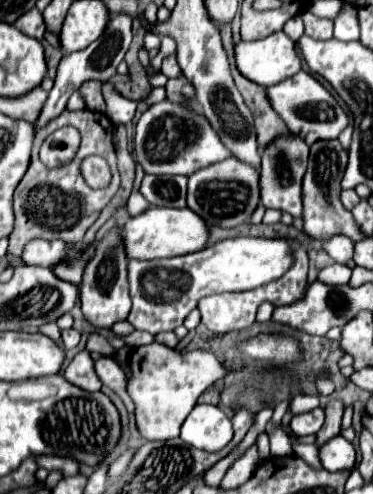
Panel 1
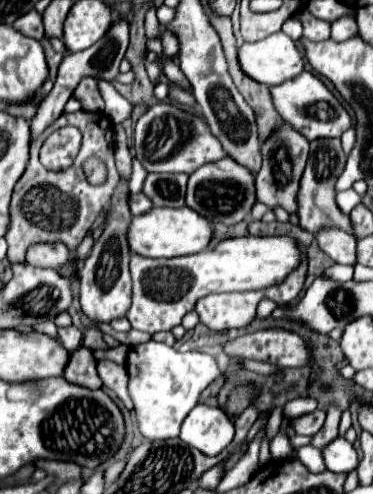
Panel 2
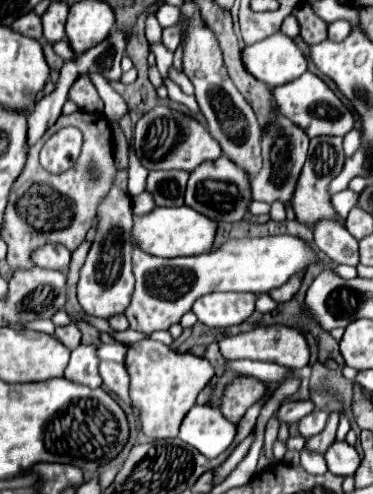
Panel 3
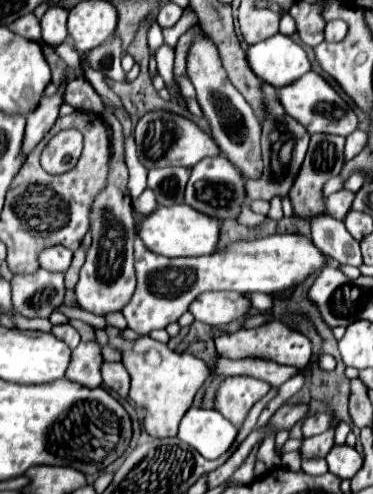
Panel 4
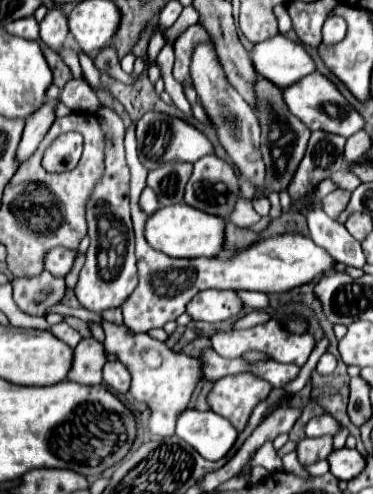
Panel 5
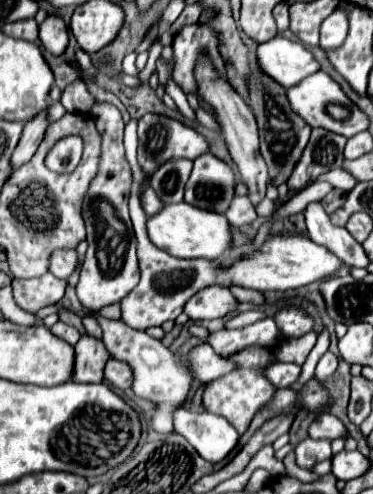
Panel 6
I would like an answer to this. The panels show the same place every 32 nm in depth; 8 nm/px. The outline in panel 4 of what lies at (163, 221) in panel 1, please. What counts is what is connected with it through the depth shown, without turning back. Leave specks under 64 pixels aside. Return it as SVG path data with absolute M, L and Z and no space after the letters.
M176 204L176 206L160 206L156 212L148 214L142 220L140 236L144 244L162 256L178 258L178 256L210 256L218 252L218 240L220 240L220 228L222 222L206 216L198 210L194 210L188 204Z

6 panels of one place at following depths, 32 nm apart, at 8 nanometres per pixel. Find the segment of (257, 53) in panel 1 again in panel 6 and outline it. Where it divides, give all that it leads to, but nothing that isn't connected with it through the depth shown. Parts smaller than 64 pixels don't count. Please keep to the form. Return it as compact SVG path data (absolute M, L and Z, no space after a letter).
M272 38L260 44L258 60L260 66L266 68L268 76L284 88L292 88L320 70L312 52L300 42L292 42L288 38Z

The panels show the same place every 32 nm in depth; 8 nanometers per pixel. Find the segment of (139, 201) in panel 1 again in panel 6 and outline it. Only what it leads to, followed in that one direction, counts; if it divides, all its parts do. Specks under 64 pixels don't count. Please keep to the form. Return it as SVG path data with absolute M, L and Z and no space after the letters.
M148 188L148 190L144 192L144 196L142 196L142 208L144 208L144 212L146 212L148 216L154 216L156 212L160 212L162 206L164 206L164 204L162 204L162 200L158 198L158 194L156 194L152 188Z

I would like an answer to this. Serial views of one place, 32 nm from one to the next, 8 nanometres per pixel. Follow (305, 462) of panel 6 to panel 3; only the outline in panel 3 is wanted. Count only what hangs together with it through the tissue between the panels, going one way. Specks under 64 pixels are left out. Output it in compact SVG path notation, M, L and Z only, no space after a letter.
M332 412L330 414L330 420L328 420L328 428L324 428L324 432L308 438L306 440L306 448L312 450L312 452L318 452L318 454L326 454L326 450L334 444L336 428L338 428L338 418L340 418L340 414L338 412Z

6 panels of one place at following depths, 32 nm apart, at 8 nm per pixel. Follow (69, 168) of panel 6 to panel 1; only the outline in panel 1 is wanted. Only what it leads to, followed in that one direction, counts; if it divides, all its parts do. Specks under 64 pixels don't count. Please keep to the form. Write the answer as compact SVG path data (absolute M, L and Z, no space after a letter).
M66 126L56 130L48 140L44 140L40 148L40 160L48 164L48 168L58 168L68 164L80 146L81 136L79 131Z

